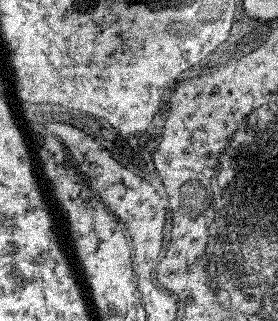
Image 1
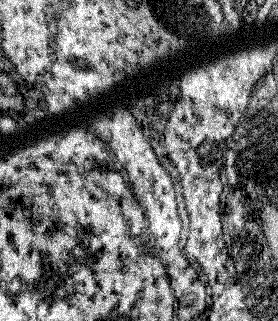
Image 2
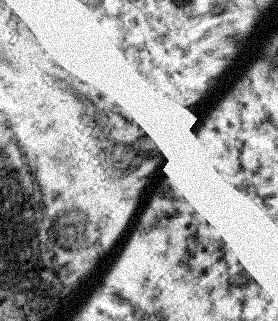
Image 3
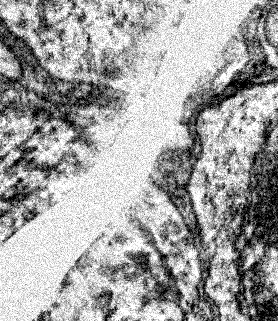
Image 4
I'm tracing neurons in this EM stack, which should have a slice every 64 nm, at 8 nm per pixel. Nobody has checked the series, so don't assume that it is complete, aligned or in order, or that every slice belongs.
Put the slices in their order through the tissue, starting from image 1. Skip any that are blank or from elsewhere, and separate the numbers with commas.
1, 3, 2, 4

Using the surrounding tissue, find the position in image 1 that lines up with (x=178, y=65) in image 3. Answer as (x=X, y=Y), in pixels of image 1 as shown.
(x=95, y=71)

